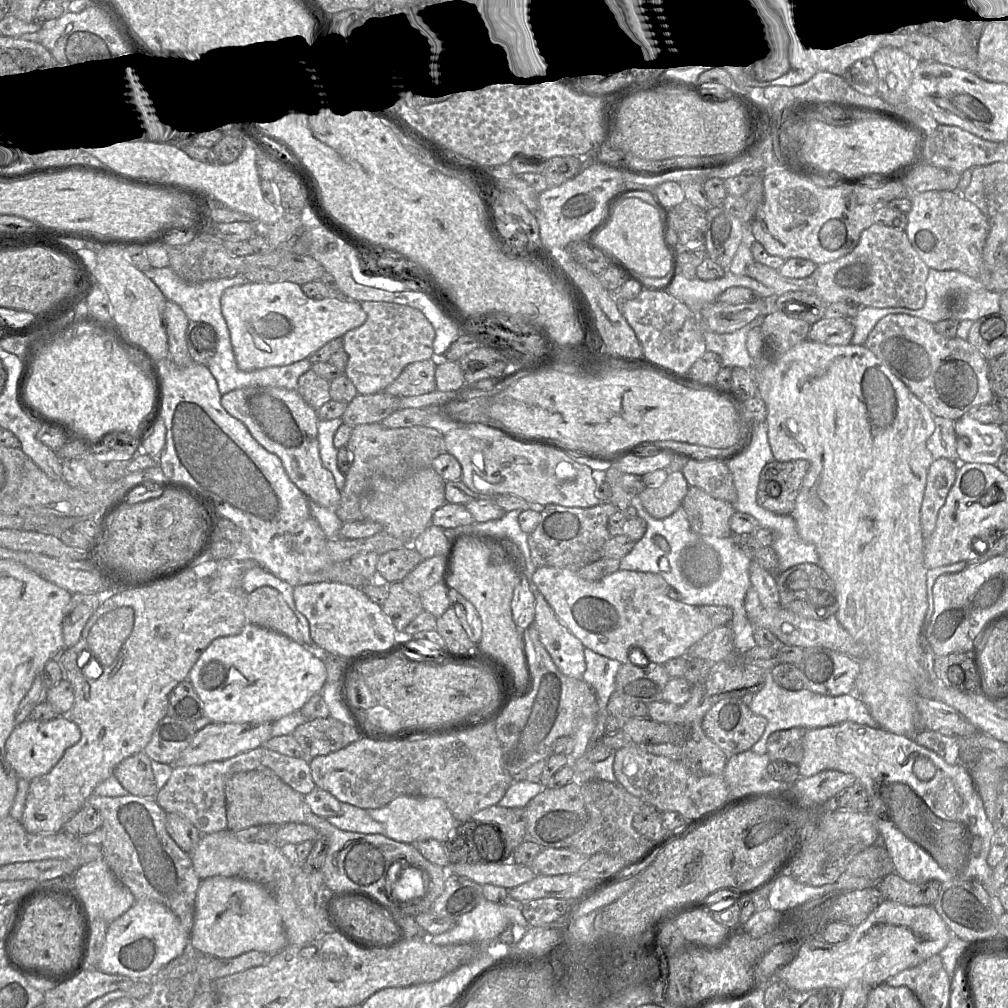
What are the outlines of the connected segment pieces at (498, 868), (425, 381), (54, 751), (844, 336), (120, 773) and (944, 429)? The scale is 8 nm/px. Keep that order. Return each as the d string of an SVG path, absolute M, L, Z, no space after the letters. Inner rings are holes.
M513 861L503 864L450 862L445 869L447 874L456 874L480 885L492 884L508 890L533 880L537 875L531 866L517 864Z
M430 358L407 365L383 391L397 397L426 394L436 389L436 364Z
M59 715L49 721L37 721L28 718L19 724L6 741L6 759L18 778L31 781L48 773L62 758L65 751L81 738L77 724L68 716Z
M822 318L810 326L808 339L831 346L851 344L854 327L846 318Z
M143 752L123 759L113 775L130 795L154 798L157 794L151 760Z
M934 416L935 430L927 440L927 448L934 460L945 458L952 462L958 460L956 450L955 421Z

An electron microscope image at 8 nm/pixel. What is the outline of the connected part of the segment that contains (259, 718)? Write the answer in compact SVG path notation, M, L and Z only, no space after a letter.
M247 623L239 634L213 640L190 670L188 680L211 722L261 724L301 710L314 694L322 692L326 677L324 661L302 644L274 630Z

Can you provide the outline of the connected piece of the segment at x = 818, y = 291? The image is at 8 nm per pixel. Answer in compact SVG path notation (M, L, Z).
M873 223L860 236L857 246L852 252L835 261L817 265L814 272L805 278L787 278L778 270L754 261L746 269L746 275L763 284L773 298L789 291L803 291L814 294L827 304L835 302L855 302L863 307L874 308L908 308L919 310L925 304L925 282L930 268L919 257L903 230Z

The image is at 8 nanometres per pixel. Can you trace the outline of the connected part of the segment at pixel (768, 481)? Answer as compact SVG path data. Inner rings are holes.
M797 459L788 462L774 460L761 471L757 502L764 509L775 514L792 514L803 478L810 468L810 462Z

